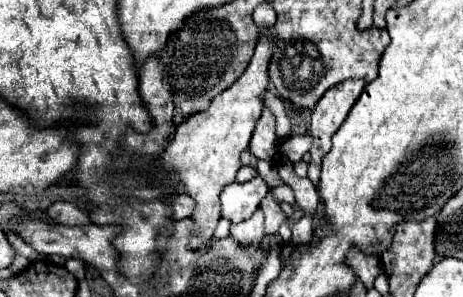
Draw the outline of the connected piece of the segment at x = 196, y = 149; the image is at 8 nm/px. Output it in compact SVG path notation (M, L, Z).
M262 30L252 62L248 64L248 70L228 90L218 94L204 112L186 118L176 128L174 138L170 140L168 148L162 154L164 170L180 186L184 186L184 190L196 200L196 208L192 214L194 220L194 230L190 238L192 248L198 248L202 242L212 238L222 212L218 202L220 192L226 184L234 182L236 172L242 166L240 154L248 148L254 126L264 110L264 92L270 82L268 64L270 64L270 54L274 54L276 40L278 38L274 38L272 30Z

